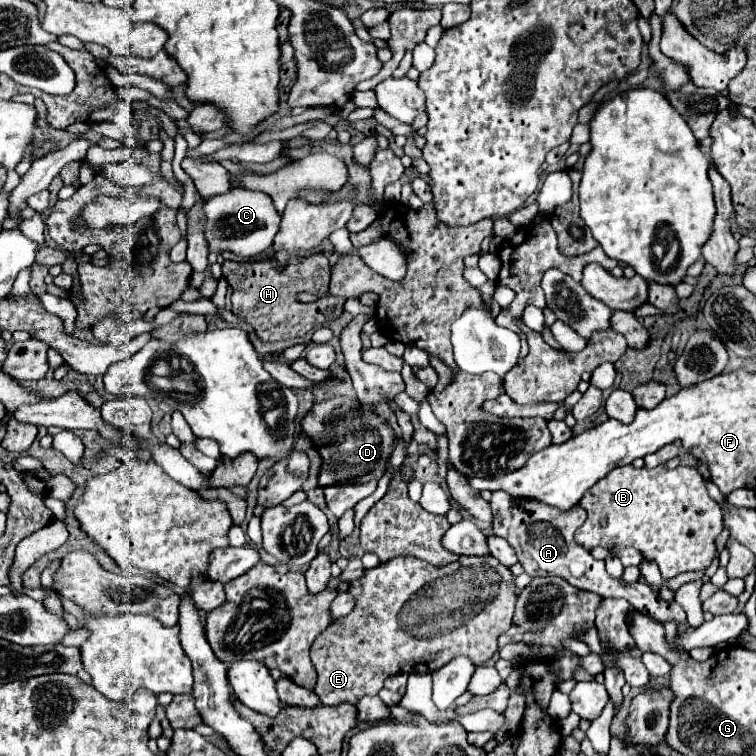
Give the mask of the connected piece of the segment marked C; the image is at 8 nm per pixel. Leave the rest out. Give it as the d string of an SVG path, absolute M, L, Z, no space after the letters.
M190 182L184 188L182 202L178 210L188 214L198 202L202 202L204 212L204 234L206 242L210 246L210 252L232 252L238 258L250 260L262 252L266 252L278 232L280 226L280 214L276 212L272 198L268 198L264 192L252 192L252 190L228 190L226 194L214 194L214 196L202 196L196 186Z

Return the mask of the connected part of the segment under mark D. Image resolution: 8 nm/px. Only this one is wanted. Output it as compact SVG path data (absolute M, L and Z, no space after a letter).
M332 396L316 402L300 420L300 434L308 436L312 446L322 456L318 474L318 484L322 488L332 484L348 484L364 474L372 474L380 480L392 456L394 442L398 440L386 418L372 410L364 410L364 406L352 396Z

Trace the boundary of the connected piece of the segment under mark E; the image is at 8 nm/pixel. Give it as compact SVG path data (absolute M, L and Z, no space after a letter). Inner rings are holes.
M396 556L386 564L366 570L364 578L350 584L350 592L356 598L356 608L348 616L338 618L324 632L324 636L318 636L310 650L312 664L318 672L318 684L314 692L318 694L324 706L336 706L342 702L358 704L362 696L376 696L384 680L392 674L434 672L460 654L468 656L476 666L484 664L498 650L498 636L510 628L514 616L514 604L516 604L514 576L494 556L486 556L486 558L460 556L458 562L446 566L432 566L414 556ZM430 618L434 626L432 630L416 630L426 626L426 620L430 622Z

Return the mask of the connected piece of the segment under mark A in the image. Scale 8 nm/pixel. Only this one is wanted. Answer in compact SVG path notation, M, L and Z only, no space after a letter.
M494 492L492 500L492 520L494 520L494 534L506 538L508 544L516 550L520 564L530 576L562 576L568 584L598 594L600 598L626 598L638 612L658 620L668 622L676 620L678 624L686 622L686 614L680 604L664 602L656 592L650 590L648 584L626 584L622 578L610 578L606 574L604 562L592 558L592 554L574 540L574 532L584 524L586 512L582 506L574 506L568 512L560 512L558 508L550 508L538 500L524 500L514 502L508 508L508 496L504 492Z

